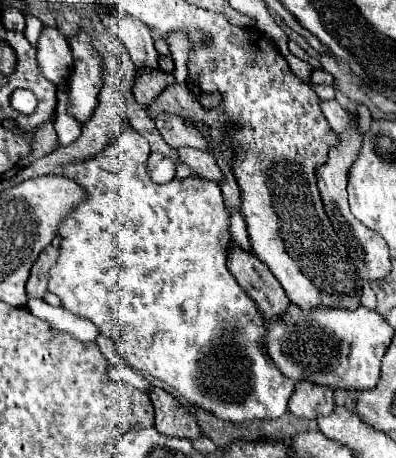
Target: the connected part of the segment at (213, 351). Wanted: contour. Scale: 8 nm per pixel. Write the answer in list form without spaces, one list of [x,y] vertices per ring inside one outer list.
[[[121,124],[121,128],[117,128],[117,136],[115,140],[101,152],[97,154],[93,160],[87,162],[79,162],[79,164],[67,164],[63,166],[63,174],[71,180],[75,180],[83,190],[85,190],[85,202],[81,202],[61,224],[59,224],[59,258],[53,264],[53,268],[49,270],[49,290],[53,294],[57,294],[63,302],[63,306],[83,318],[89,318],[99,334],[109,336],[115,342],[115,348],[119,350],[119,354],[139,372],[149,374],[153,378],[163,380],[165,384],[169,384],[173,390],[177,390],[189,404],[199,406],[211,414],[215,414],[221,420],[229,420],[235,424],[241,422],[251,422],[255,418],[279,418],[287,412],[287,400],[295,388],[295,382],[285,378],[279,368],[275,368],[273,360],[269,358],[269,354],[265,352],[265,322],[261,318],[259,308],[255,306],[255,302],[247,296],[247,292],[237,284],[237,280],[231,276],[229,268],[227,268],[227,250],[233,244],[233,238],[229,234],[229,212],[225,208],[223,202],[223,194],[221,188],[215,182],[209,182],[205,178],[199,176],[189,176],[189,178],[173,178],[173,182],[167,184],[155,184],[153,180],[149,180],[147,176],[147,158],[149,158],[151,150],[149,150],[149,142],[131,126],[131,124]]]

